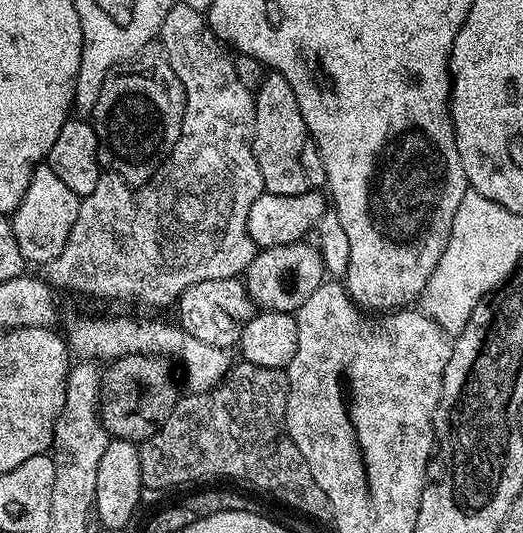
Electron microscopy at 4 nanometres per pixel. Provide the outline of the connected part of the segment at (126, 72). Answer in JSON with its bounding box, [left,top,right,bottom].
[92,56,186,187]

